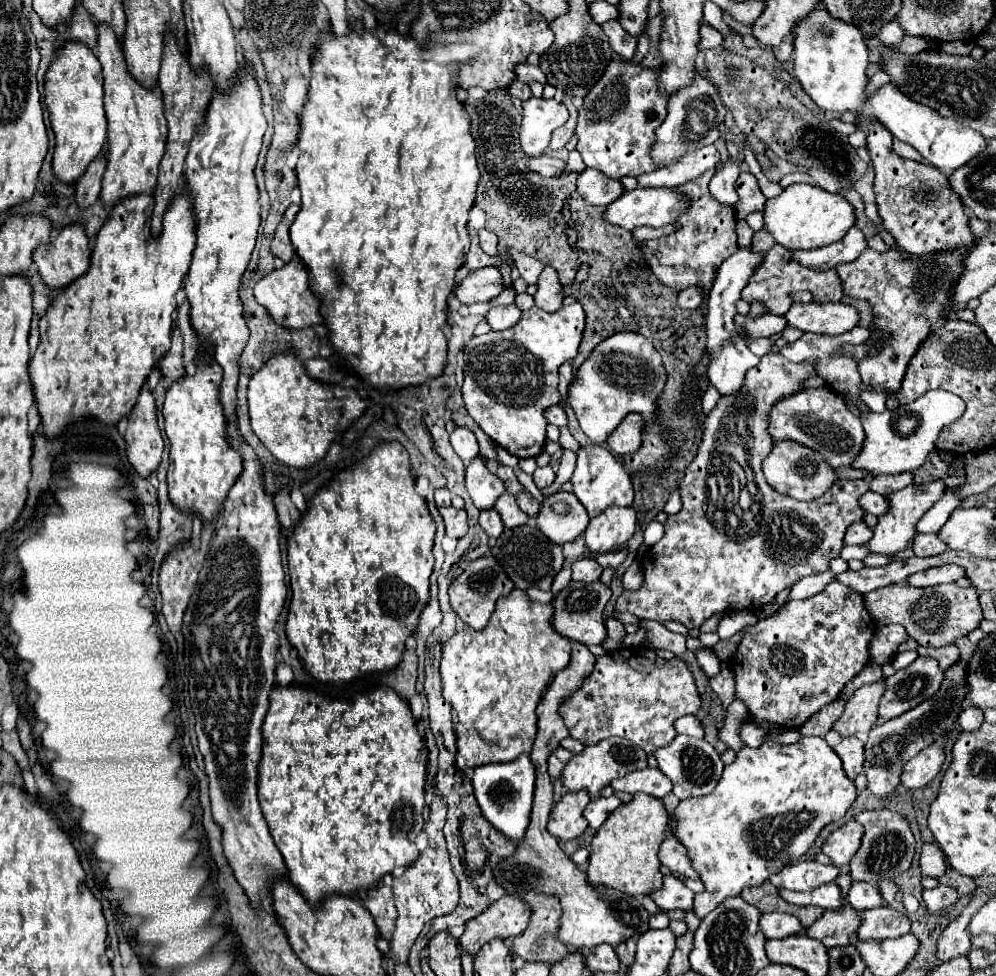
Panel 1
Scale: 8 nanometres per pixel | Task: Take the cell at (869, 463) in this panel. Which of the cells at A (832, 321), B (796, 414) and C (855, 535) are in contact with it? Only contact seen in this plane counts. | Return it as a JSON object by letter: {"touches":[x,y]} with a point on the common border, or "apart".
{"A":"apart","B":{"touches":[864,439]},"C":"apart"}

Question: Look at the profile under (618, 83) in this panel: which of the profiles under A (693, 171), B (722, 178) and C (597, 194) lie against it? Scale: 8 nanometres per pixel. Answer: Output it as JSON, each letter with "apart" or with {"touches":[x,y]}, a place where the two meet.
{"A":{"touches":[644,173]},"B":"apart","C":{"touches":[603,173]}}

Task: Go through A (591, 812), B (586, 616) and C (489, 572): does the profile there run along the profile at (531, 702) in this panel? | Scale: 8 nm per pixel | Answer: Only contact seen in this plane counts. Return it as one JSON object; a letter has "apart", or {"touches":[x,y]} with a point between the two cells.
{"A":"apart","B":{"touches":[554,627]},"C":{"touches":[490,614]}}

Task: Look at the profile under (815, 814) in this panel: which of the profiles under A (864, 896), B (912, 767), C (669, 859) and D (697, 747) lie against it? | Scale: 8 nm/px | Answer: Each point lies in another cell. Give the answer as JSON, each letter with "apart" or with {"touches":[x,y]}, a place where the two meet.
{"A":"apart","B":"apart","C":{"touches":[688,854]},"D":{"touches":[709,793]}}

